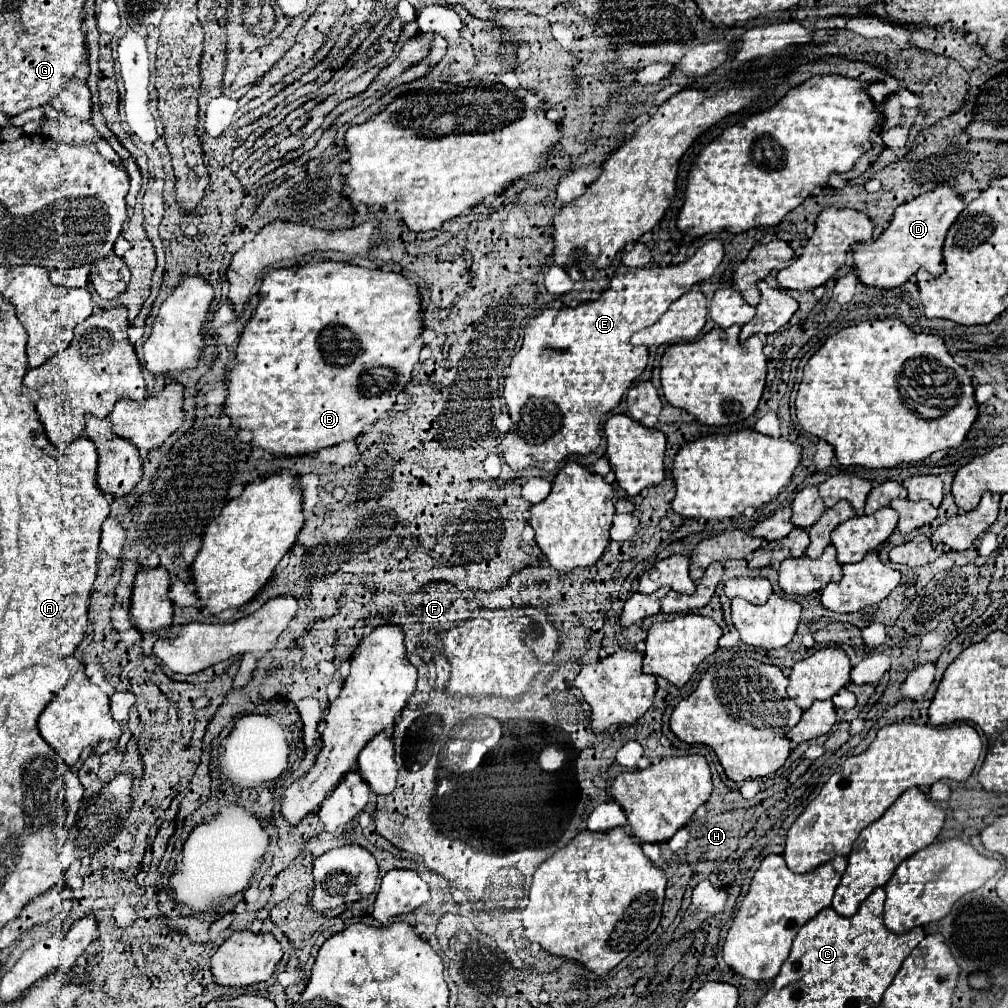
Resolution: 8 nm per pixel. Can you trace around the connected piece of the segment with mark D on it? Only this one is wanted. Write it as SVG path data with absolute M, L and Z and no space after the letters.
M940 184L940 188L916 196L912 202L900 204L894 212L894 220L878 240L858 242L852 246L854 268L858 270L860 282L878 288L896 288L914 276L918 268L926 268L932 276L940 276L946 268L942 256L946 232L964 208L966 202L948 184Z

